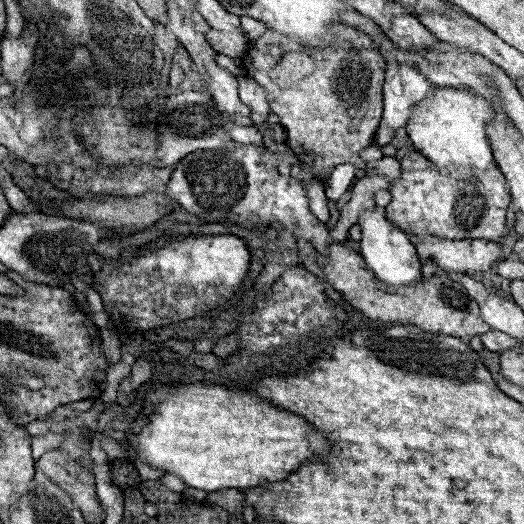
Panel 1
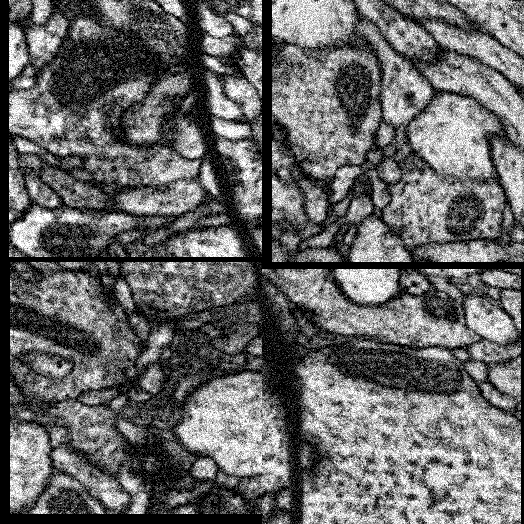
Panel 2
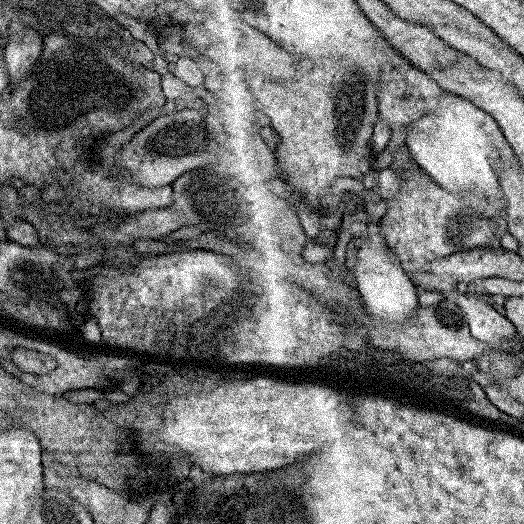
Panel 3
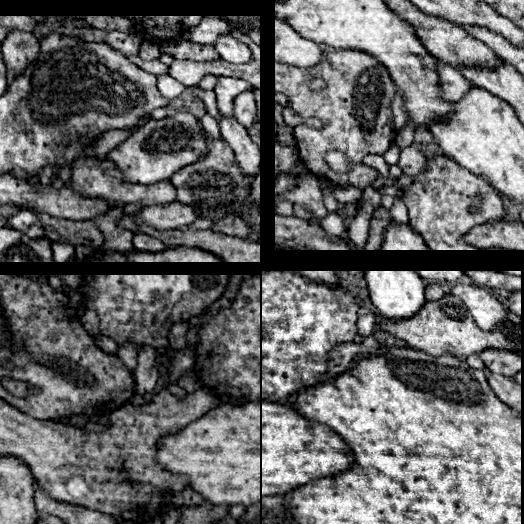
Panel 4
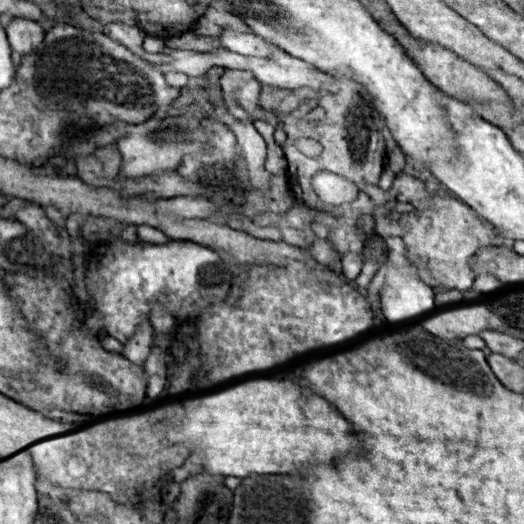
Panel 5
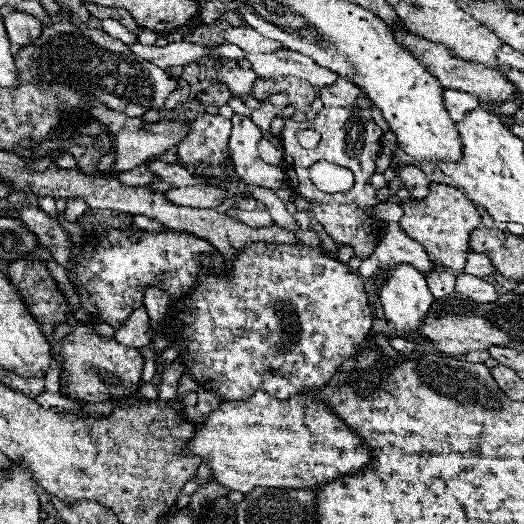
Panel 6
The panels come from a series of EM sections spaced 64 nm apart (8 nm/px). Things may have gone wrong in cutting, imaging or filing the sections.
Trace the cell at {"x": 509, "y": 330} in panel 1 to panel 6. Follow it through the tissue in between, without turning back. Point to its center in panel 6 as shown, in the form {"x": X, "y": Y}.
{"x": 476, "y": 288}

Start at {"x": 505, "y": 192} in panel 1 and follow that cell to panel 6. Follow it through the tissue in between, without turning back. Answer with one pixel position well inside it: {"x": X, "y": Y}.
{"x": 442, "y": 223}

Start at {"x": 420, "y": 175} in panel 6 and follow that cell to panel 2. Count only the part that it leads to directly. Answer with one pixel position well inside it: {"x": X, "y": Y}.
{"x": 389, "y": 170}

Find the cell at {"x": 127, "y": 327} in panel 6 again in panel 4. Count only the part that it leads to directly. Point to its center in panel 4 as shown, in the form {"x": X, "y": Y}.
{"x": 128, "y": 353}

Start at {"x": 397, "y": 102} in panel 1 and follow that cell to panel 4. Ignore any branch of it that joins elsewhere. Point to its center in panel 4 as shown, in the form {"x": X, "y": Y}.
{"x": 456, "y": 88}

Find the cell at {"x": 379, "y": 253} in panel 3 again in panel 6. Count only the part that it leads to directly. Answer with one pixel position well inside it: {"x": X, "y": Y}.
{"x": 406, "y": 299}

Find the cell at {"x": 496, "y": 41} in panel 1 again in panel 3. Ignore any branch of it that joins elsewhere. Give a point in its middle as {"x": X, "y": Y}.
{"x": 509, "y": 63}

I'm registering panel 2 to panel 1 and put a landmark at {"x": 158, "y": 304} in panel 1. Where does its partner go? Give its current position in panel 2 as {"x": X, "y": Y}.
{"x": 190, "y": 290}

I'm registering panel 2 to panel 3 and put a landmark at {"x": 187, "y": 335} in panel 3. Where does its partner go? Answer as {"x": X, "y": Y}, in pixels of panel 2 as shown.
{"x": 226, "y": 303}

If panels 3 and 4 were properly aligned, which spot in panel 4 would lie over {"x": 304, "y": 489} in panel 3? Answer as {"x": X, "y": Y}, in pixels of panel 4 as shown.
{"x": 291, "y": 515}

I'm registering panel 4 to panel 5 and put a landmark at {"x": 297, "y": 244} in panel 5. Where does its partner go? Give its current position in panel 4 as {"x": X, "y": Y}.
{"x": 305, "y": 217}

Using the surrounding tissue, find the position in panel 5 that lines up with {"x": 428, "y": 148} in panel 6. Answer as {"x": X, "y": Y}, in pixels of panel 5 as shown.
{"x": 433, "y": 162}

